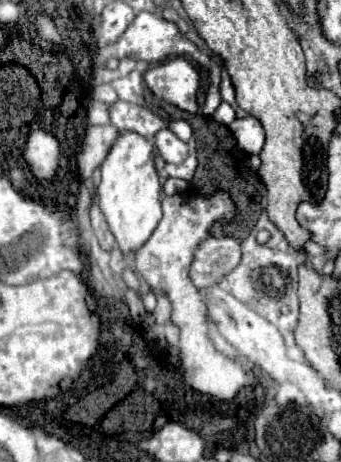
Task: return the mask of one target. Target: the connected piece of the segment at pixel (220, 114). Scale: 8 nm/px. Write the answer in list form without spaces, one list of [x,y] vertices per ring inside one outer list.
[[[221,102],[221,104],[219,104],[219,108],[217,108],[217,110],[215,110],[215,114],[213,114],[213,120],[217,120],[219,124],[229,126],[229,124],[235,120],[235,110],[231,108],[231,104]]]

